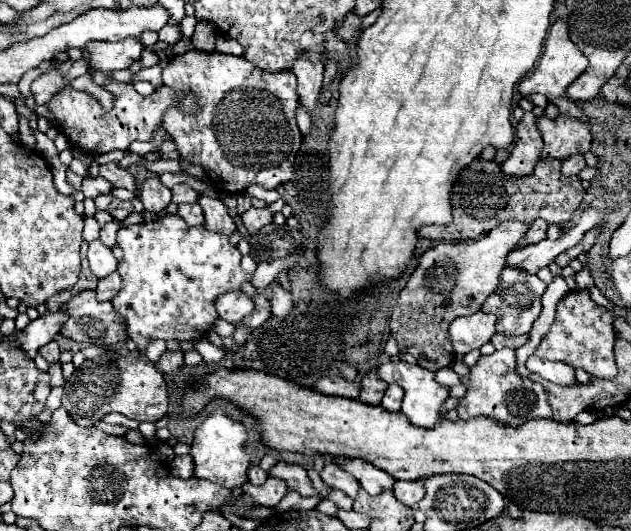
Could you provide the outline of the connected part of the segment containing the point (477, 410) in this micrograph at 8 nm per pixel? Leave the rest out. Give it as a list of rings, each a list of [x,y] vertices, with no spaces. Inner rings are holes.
[[[512,348],[496,350],[490,356],[480,356],[480,360],[470,368],[470,386],[466,394],[458,400],[458,416],[470,420],[474,416],[490,416],[502,424],[518,426],[530,418],[550,418],[550,404],[546,392],[540,384],[518,376],[516,354]]]

